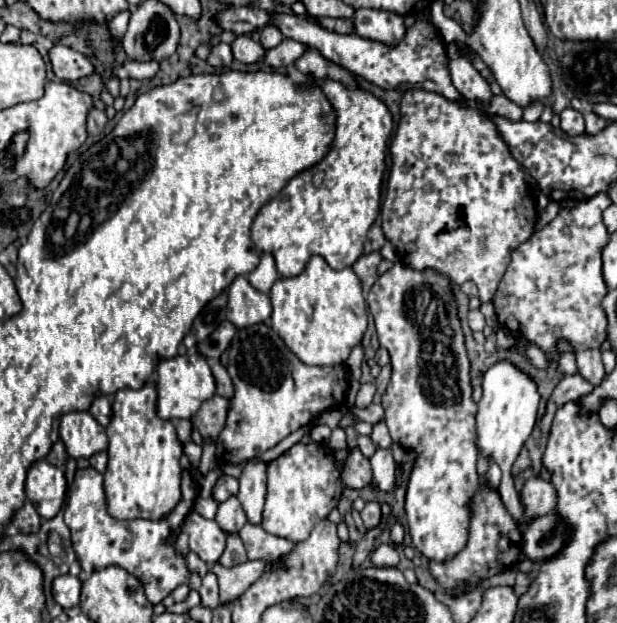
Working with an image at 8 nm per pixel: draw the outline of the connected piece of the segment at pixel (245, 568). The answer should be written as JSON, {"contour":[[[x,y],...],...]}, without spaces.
{"contour":[[[263,559],[247,561],[241,563],[239,567],[223,567],[221,563],[213,563],[209,571],[217,575],[219,589],[221,589],[221,603],[231,603],[235,597],[245,593],[247,587],[251,587],[265,571],[265,565],[267,561]]]}

